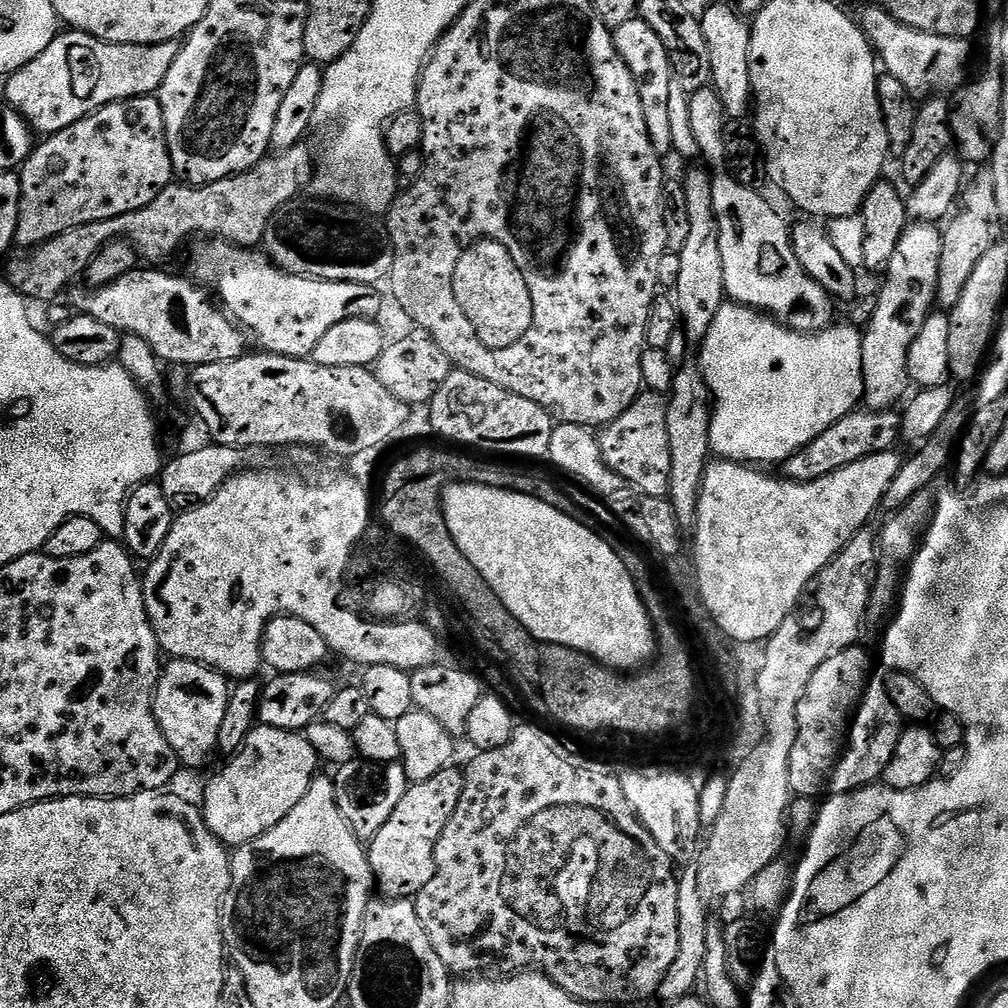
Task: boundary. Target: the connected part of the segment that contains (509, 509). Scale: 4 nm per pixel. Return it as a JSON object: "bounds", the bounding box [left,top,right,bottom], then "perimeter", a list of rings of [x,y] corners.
{"bounds":[442,482,657,674],"perimeter":[[[477,482],[477,484],[452,484],[449,488],[447,485],[442,492],[442,503],[444,505],[446,526],[450,530],[454,542],[460,547],[462,554],[466,554],[466,558],[472,563],[474,570],[478,570],[478,574],[482,574],[482,578],[486,578],[486,582],[492,587],[494,594],[498,594],[498,598],[502,598],[502,606],[506,606],[509,617],[515,623],[517,620],[524,632],[534,634],[536,640],[541,640],[547,644],[566,646],[576,652],[586,654],[604,665],[604,667],[611,668],[621,674],[643,669],[640,667],[651,656],[653,659],[657,655],[656,629],[652,626],[652,617],[648,614],[643,595],[640,589],[636,587],[636,580],[630,574],[630,570],[626,570],[624,560],[616,552],[615,547],[611,543],[608,545],[598,533],[591,532],[586,525],[579,524],[579,519],[576,516],[562,514],[554,506],[550,506],[533,496],[527,496],[522,491],[511,488],[495,488],[483,482]]]}

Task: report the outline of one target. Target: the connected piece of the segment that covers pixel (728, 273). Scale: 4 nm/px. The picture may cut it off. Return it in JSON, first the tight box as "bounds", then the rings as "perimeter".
{"bounds":[689,87,837,332],"perimeter":[[[711,87],[691,93],[689,99],[690,126],[701,159],[712,172],[711,194],[722,246],[725,297],[731,303],[755,308],[795,332],[820,332],[829,327],[837,305],[833,296],[809,278],[794,259],[789,225],[784,225],[783,218],[759,196],[756,188],[742,186],[727,171],[723,137],[726,117],[721,100]]]}

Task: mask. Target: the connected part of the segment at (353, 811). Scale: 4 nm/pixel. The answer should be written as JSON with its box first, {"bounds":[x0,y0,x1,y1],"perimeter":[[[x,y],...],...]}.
{"bounds":[334,758,410,842],"perimeter":[[[355,758],[339,765],[334,772],[338,810],[342,810],[346,822],[361,842],[370,842],[374,834],[386,826],[390,814],[394,814],[394,806],[402,802],[402,794],[406,794],[410,783],[404,765],[400,762],[387,765],[383,769],[384,776],[375,776],[371,771],[375,772],[363,759]]]}

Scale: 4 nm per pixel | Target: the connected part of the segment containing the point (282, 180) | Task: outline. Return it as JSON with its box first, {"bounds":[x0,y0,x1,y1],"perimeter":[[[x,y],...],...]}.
{"bounds":[2,142,314,302],"perimeter":[[[301,142],[285,152],[269,154],[249,172],[239,172],[237,176],[222,178],[213,184],[189,186],[173,182],[154,198],[154,202],[150,202],[150,206],[142,206],[142,210],[106,218],[102,222],[86,222],[86,226],[74,226],[42,242],[27,254],[20,254],[24,256],[13,255],[2,272],[3,279],[29,301],[52,302],[63,297],[60,295],[64,288],[71,289],[71,284],[83,277],[98,250],[111,240],[127,240],[148,262],[170,259],[193,238],[219,238],[230,244],[239,244],[241,248],[259,245],[272,215],[285,204],[293,203],[299,197],[296,195],[309,187],[314,175],[314,152],[312,156],[306,145]]]}

